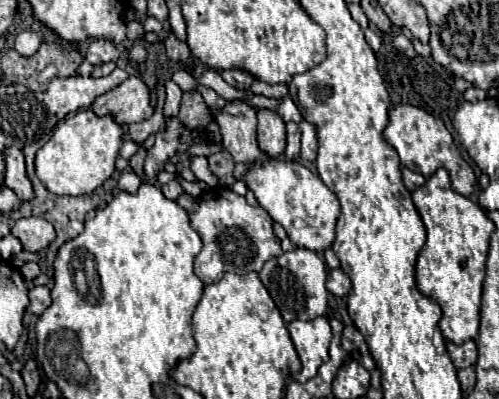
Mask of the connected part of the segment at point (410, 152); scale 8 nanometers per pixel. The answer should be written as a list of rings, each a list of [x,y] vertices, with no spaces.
[[[397,105],[389,111],[389,125],[385,127],[383,137],[399,153],[403,167],[415,169],[417,173],[421,171],[423,177],[431,177],[431,173],[435,173],[439,167],[445,167],[449,171],[451,185],[459,195],[469,197],[475,191],[477,187],[475,173],[471,165],[461,157],[459,147],[455,145],[451,133],[447,131],[441,119],[435,119],[427,111],[413,107],[413,105]]]

